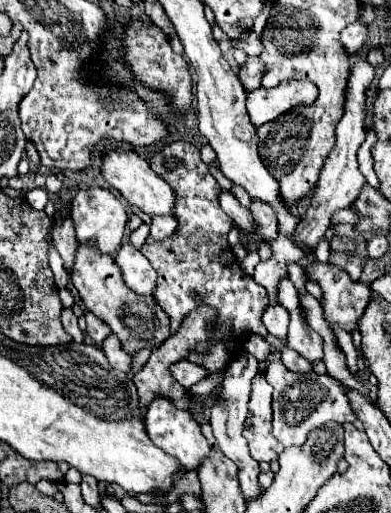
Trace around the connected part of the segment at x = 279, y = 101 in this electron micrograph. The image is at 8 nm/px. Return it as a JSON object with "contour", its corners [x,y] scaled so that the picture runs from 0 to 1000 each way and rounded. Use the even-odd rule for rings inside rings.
{"contour":[[[790,156],[719,160],[703,172],[657,172],[632,183],[632,222],[662,250],[703,234],[760,203],[795,203],[811,191],[811,168]]]}

